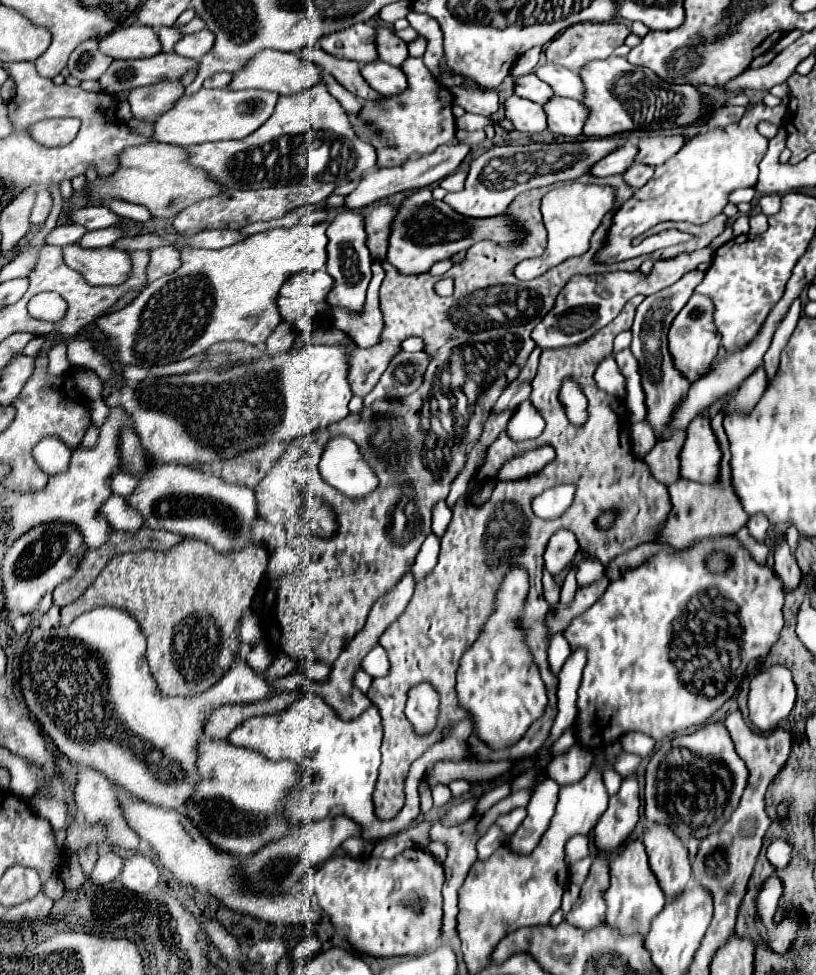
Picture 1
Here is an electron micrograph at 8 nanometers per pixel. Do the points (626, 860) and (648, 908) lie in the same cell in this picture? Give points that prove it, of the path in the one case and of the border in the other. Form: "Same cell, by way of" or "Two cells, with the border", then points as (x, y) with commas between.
Same cell, by way of (628, 891)

